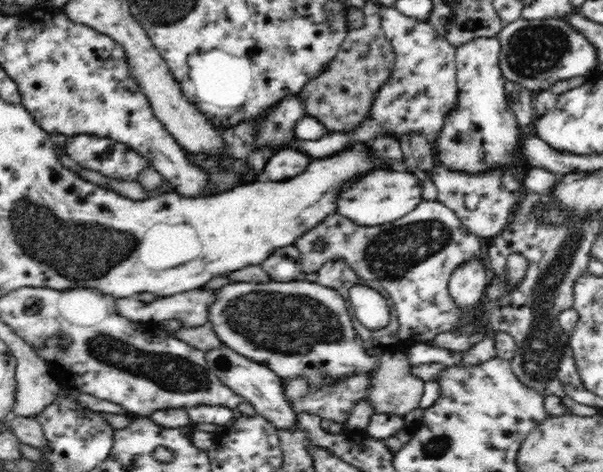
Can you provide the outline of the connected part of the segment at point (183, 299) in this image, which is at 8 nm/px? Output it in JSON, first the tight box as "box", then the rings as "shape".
{"box":[117,287,218,329],"shape":[[[202,287],[193,292],[181,292],[169,298],[157,298],[155,302],[141,302],[135,298],[117,300],[119,314],[133,321],[161,323],[161,320],[179,320],[183,329],[197,328],[210,322],[210,310],[214,305],[218,291]]]}

